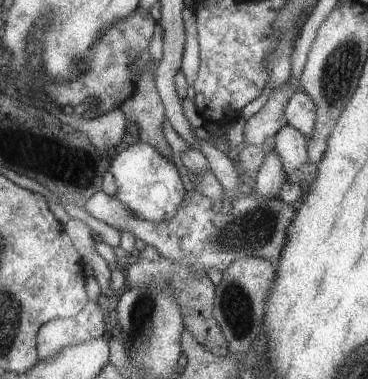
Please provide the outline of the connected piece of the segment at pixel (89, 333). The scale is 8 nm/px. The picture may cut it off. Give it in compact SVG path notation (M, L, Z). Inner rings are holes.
M90 300L70 318L53 318L37 330L38 360L46 360L65 346L101 337L104 322L99 306Z

